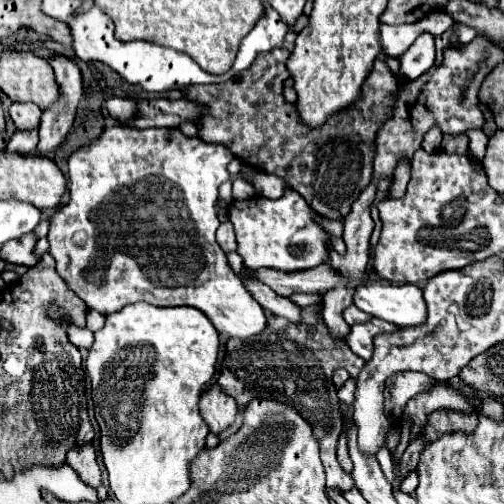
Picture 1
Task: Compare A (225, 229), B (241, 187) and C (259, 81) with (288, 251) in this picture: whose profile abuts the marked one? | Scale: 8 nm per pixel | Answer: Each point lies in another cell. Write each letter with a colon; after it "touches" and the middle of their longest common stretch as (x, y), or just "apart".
A: touches (234, 234)
B: touches (243, 199)
C: touches (305, 200)

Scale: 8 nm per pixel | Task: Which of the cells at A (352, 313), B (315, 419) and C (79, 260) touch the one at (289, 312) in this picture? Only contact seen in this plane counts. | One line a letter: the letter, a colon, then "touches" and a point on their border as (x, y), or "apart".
A: apart
B: touches (289, 319)
C: touches (253, 296)

